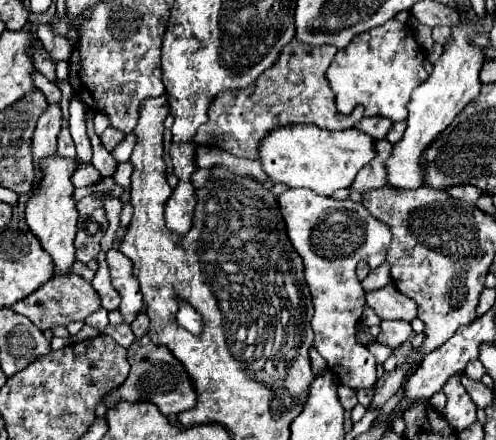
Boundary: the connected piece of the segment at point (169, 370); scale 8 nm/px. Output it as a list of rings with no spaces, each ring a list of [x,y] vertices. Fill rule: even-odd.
[[[143,335],[141,339],[137,339],[129,347],[127,359],[131,363],[131,373],[125,379],[125,383],[109,397],[107,407],[111,407],[117,399],[151,401],[151,403],[155,403],[159,407],[161,413],[165,413],[165,415],[179,415],[181,411],[187,411],[187,409],[191,409],[197,403],[197,391],[195,391],[193,379],[189,377],[189,373],[185,371],[181,361],[177,361],[173,357],[173,353],[169,353],[167,347],[155,345],[149,339],[149,335]]]

